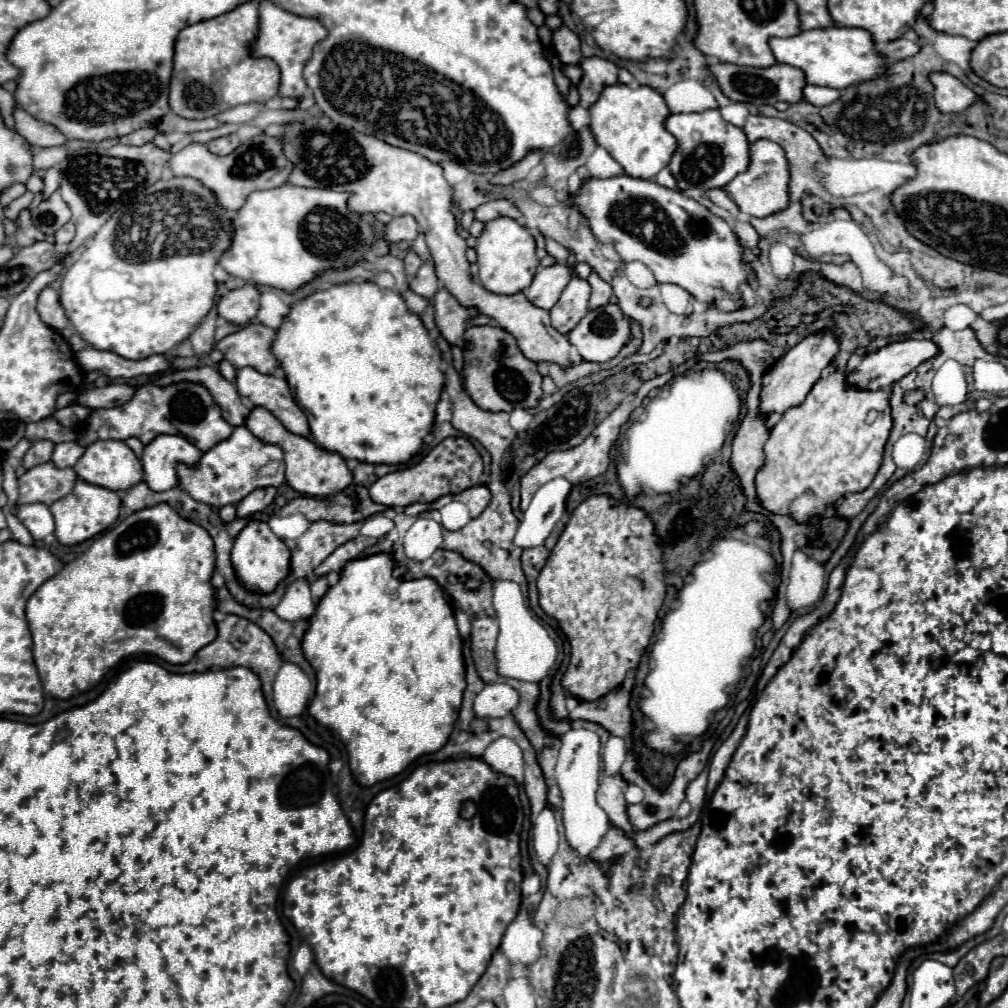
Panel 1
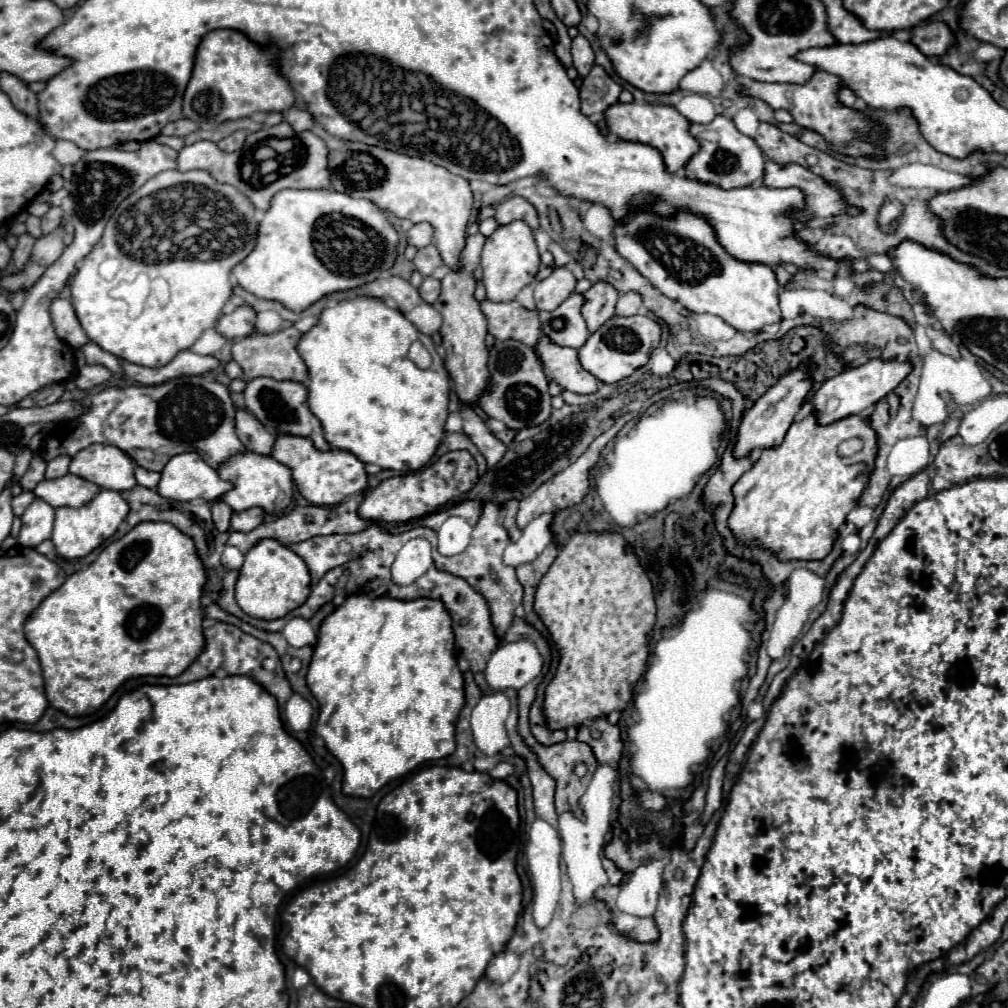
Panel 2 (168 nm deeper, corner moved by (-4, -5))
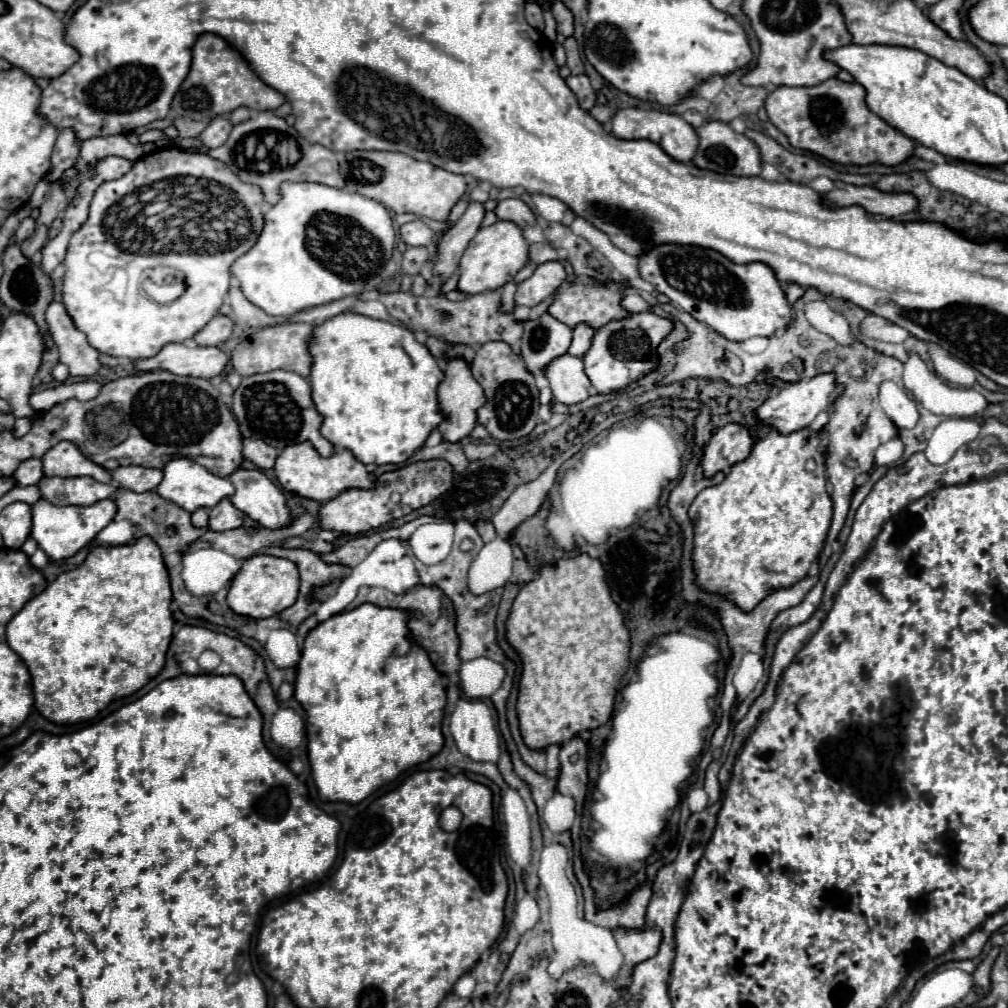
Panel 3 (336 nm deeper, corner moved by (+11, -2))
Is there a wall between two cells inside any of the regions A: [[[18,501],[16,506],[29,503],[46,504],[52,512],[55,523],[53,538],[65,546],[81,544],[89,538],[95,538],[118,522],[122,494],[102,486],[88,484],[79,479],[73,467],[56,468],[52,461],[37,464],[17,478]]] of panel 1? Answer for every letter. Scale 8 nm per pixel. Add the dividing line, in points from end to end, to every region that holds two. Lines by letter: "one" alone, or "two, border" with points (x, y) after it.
A: two, border (78, 478), (67, 494), (48, 506)

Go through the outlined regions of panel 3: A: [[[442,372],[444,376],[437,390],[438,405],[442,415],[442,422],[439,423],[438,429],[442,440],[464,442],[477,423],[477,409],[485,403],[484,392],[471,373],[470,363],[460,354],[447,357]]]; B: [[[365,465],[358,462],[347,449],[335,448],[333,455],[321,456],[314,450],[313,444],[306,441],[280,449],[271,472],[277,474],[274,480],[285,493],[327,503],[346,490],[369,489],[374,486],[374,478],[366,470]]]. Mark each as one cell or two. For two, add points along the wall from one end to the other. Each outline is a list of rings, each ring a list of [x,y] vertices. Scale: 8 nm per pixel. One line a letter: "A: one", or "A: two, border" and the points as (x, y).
A: one
B: one

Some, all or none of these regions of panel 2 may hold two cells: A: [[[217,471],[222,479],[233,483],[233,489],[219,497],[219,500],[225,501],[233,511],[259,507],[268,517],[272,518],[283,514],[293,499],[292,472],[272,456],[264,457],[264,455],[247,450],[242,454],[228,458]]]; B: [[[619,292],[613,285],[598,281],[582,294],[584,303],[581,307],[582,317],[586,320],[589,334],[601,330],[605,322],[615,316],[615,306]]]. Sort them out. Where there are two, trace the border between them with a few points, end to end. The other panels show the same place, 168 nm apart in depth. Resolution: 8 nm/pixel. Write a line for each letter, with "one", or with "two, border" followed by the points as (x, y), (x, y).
A: one
B: one

